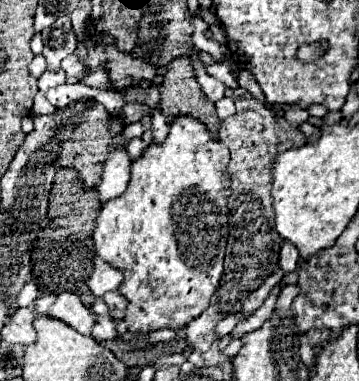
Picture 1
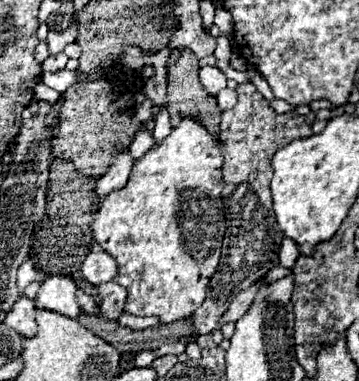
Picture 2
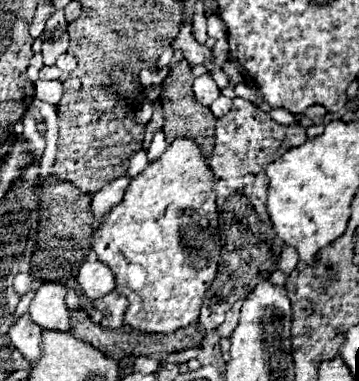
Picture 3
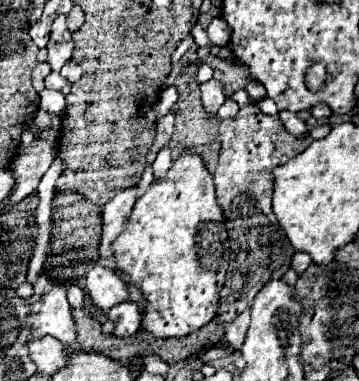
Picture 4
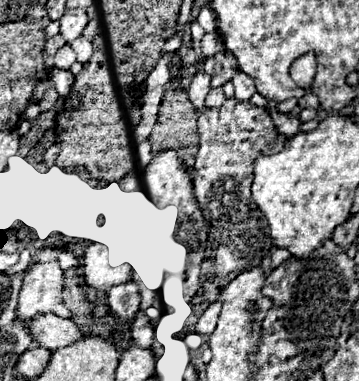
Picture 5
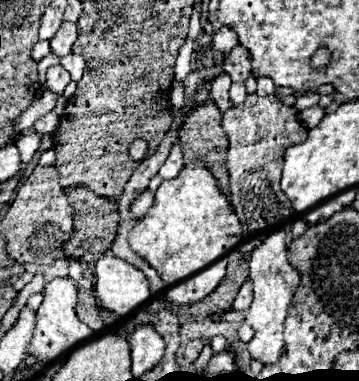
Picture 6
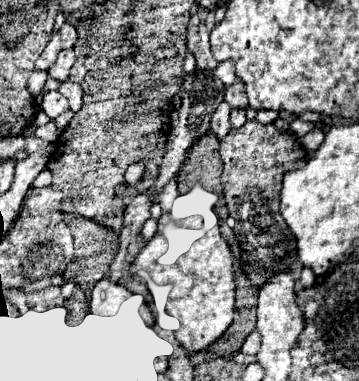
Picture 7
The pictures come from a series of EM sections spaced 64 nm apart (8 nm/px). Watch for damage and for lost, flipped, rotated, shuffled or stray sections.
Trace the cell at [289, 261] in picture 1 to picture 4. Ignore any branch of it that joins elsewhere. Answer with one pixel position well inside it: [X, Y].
[301, 261]

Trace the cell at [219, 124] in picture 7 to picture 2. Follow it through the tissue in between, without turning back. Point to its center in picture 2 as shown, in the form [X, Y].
[213, 78]

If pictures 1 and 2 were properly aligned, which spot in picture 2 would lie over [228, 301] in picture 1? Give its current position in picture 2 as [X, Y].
[222, 291]

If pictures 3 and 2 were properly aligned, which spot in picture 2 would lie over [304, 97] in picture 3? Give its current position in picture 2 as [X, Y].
[310, 91]

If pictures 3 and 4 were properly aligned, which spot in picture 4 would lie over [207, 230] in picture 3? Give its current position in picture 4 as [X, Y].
[215, 233]

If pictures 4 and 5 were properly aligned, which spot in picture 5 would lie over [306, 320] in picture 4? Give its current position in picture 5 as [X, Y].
[276, 312]

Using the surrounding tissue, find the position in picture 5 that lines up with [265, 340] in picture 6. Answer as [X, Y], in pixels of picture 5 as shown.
[225, 366]

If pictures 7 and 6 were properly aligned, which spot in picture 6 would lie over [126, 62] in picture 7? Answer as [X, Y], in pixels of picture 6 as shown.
[130, 38]

